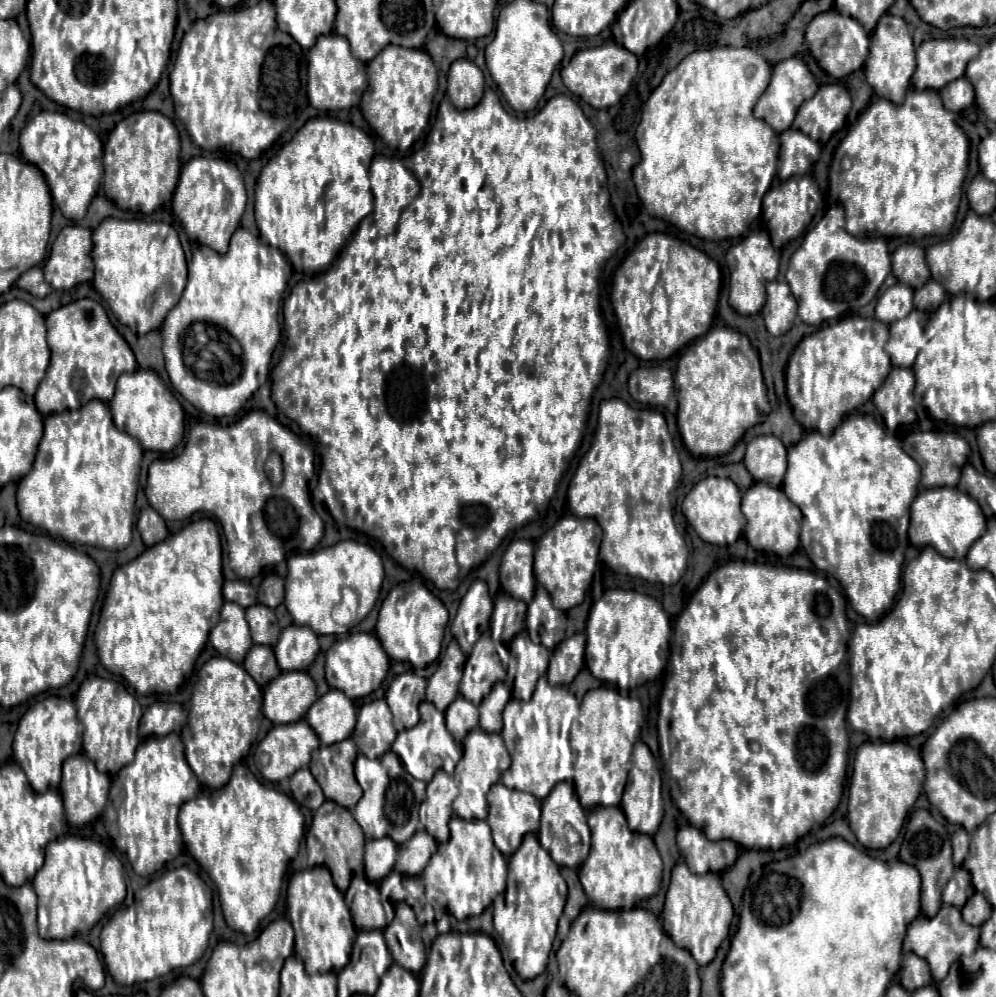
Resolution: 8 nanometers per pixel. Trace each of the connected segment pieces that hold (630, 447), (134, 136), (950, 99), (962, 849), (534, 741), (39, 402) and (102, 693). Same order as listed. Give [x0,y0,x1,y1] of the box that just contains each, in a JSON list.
[[568,397,688,585],[102,113,181,213],[940,77,974,111],[952,827,970,867],[502,677,558,799],[36,299,136,415],[76,677,142,775]]

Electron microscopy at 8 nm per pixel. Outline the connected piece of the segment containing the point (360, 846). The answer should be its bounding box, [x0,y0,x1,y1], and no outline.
[306,801,365,891]

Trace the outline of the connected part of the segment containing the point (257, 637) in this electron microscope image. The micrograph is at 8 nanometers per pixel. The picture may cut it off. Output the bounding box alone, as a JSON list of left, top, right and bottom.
[246,603,280,647]

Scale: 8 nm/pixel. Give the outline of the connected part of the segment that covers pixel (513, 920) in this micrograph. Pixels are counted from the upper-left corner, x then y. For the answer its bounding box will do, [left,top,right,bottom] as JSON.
[494,833,568,979]

